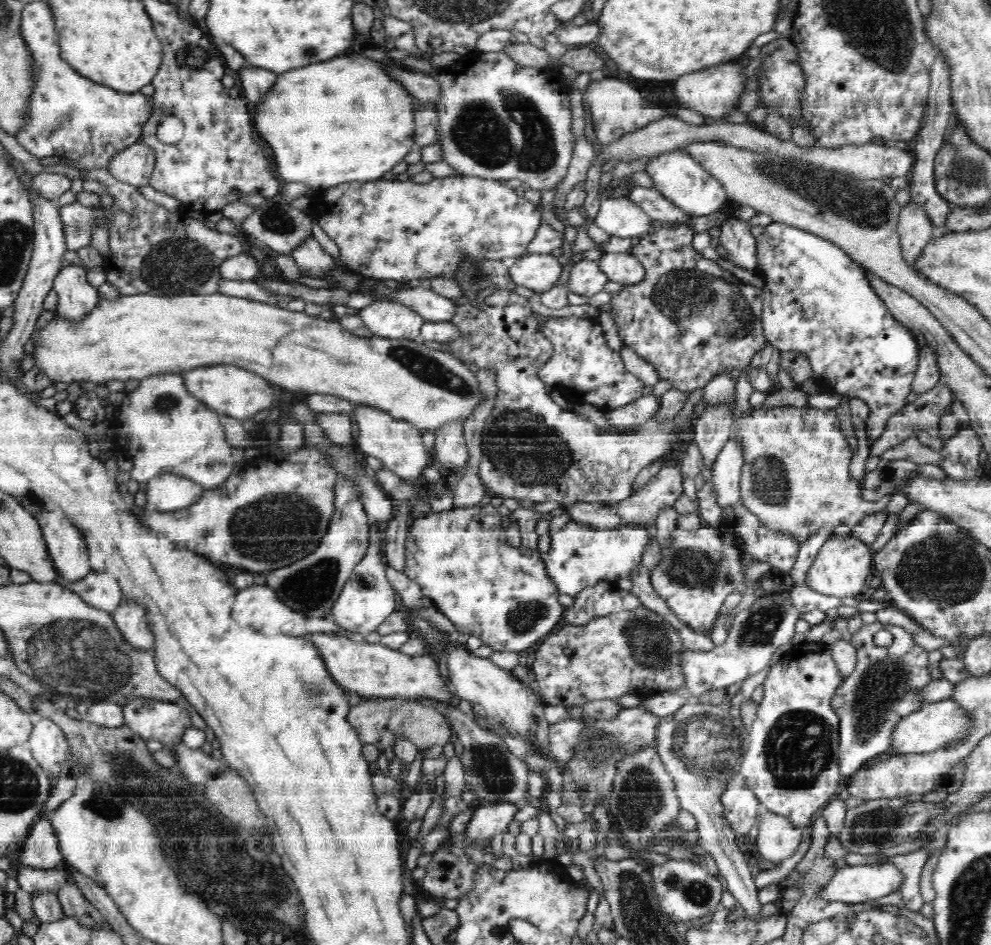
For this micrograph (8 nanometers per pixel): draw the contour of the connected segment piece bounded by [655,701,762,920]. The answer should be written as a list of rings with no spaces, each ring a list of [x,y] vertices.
[[[691,701],[674,714],[660,717],[655,742],[656,752],[676,782],[675,792],[681,807],[698,822],[698,845],[716,863],[719,875],[726,879],[727,890],[740,904],[745,918],[752,920],[761,917],[762,906],[749,868],[752,859],[747,859],[739,850],[736,833],[725,820],[725,809],[721,804],[724,790],[739,774],[748,735],[749,728],[741,717],[730,715],[728,706]]]

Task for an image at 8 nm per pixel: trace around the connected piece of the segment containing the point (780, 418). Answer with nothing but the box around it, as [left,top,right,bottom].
[697,374,890,546]

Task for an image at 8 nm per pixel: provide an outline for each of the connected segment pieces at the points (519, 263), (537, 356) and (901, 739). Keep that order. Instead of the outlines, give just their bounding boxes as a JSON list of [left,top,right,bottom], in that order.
[[508,253,562,294],[448,288,686,508],[891,699,968,754]]

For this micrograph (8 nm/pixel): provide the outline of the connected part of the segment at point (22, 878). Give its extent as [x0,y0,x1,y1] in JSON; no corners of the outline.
[16,865,70,895]

